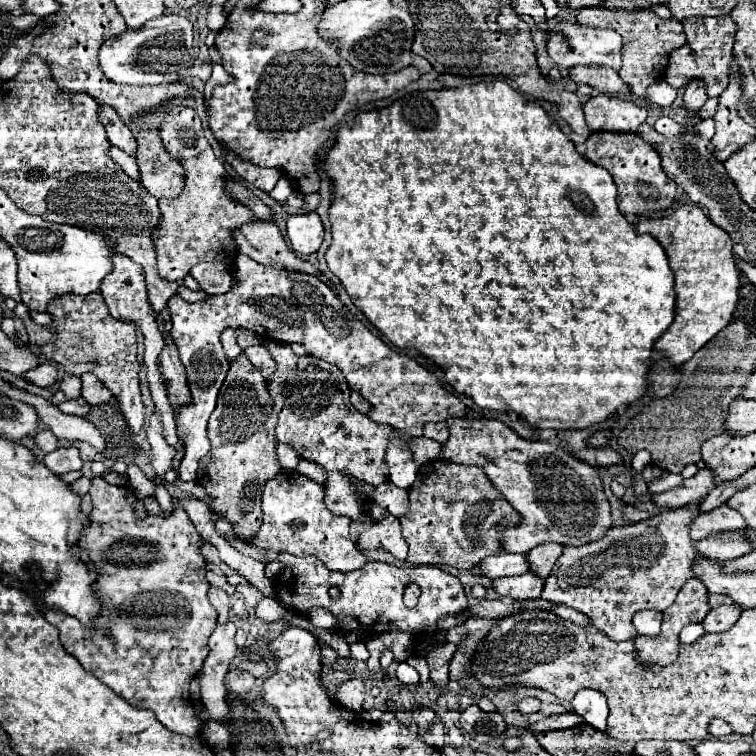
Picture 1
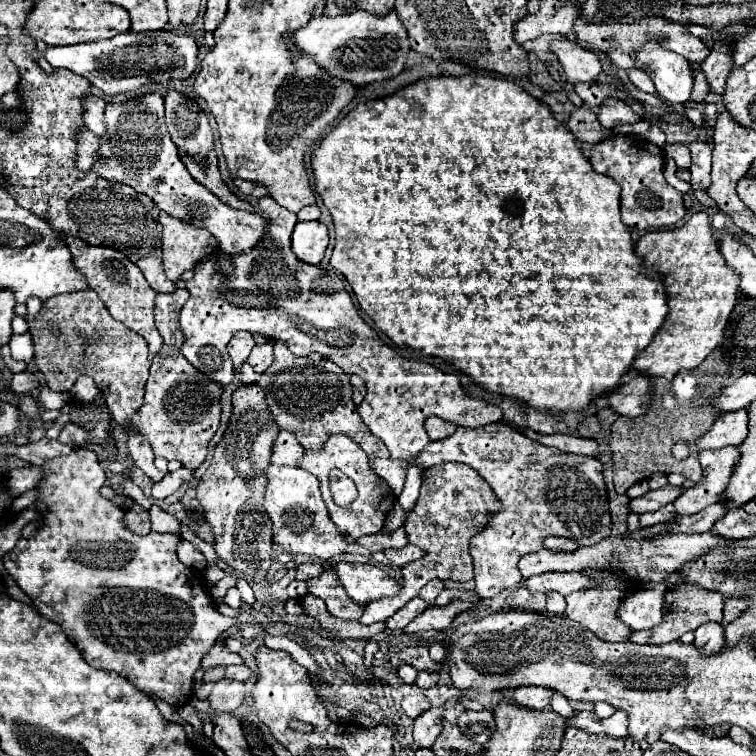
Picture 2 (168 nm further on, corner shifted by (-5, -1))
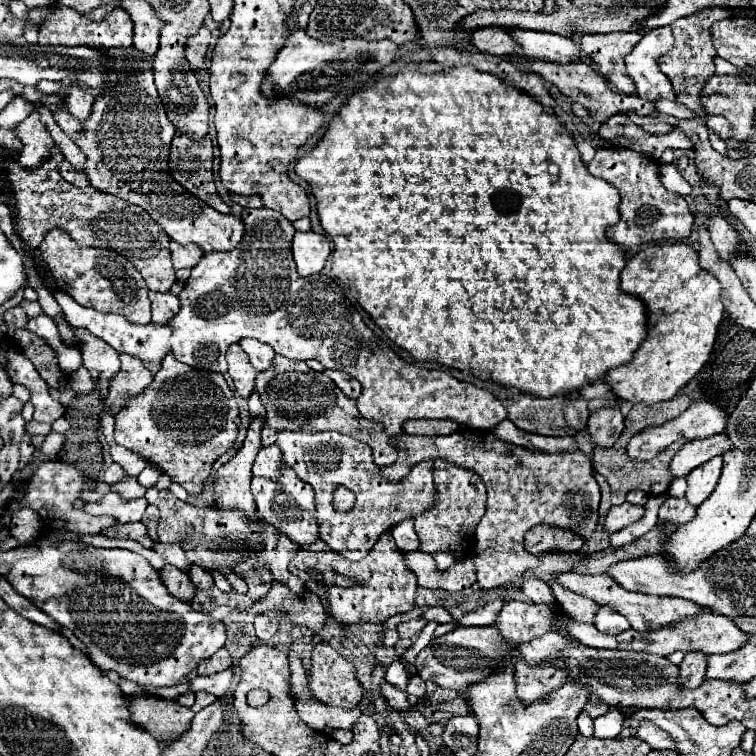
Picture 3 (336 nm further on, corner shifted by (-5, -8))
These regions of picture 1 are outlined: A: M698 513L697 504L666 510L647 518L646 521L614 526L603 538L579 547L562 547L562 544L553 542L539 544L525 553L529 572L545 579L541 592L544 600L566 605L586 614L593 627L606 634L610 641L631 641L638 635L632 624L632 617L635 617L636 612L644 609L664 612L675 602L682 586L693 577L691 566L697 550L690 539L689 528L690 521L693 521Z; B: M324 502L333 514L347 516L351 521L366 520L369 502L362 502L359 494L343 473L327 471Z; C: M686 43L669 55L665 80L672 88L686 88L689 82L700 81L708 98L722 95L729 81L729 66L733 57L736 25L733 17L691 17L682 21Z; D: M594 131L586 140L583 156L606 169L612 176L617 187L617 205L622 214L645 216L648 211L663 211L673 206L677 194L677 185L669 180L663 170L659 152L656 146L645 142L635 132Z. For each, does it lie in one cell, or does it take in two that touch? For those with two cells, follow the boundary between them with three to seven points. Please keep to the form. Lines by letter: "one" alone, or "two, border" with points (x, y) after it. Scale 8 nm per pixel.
A: two, border (563, 547), (553, 563), (549, 574), (544, 578)
B: one
C: one
D: one

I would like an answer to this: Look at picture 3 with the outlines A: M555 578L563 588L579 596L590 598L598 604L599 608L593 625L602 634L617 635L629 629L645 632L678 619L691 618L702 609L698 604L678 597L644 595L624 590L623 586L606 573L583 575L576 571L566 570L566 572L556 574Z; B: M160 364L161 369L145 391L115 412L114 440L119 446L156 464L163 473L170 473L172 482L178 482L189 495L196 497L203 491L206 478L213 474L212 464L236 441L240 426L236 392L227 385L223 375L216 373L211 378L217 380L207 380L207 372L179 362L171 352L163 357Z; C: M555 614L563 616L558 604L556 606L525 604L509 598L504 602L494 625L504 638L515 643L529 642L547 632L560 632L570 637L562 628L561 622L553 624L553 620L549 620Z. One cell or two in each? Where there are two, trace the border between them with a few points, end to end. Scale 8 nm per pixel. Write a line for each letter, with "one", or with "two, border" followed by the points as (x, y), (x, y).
A: two, border (599, 607), (610, 606), (618, 611), (630, 623), (631, 628)
B: one
C: one

